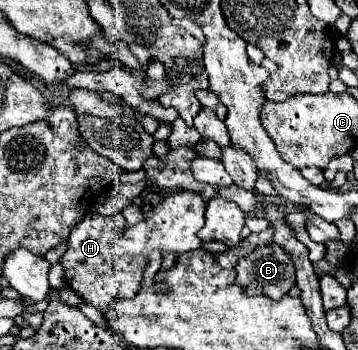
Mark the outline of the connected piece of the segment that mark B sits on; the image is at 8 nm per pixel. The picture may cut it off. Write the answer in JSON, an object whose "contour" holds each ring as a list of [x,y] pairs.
{"contour":[[[271,242],[271,246],[257,246],[251,254],[243,256],[239,264],[235,264],[235,276],[235,284],[243,286],[247,294],[263,294],[271,300],[279,300],[295,286],[295,264],[283,248]]]}

